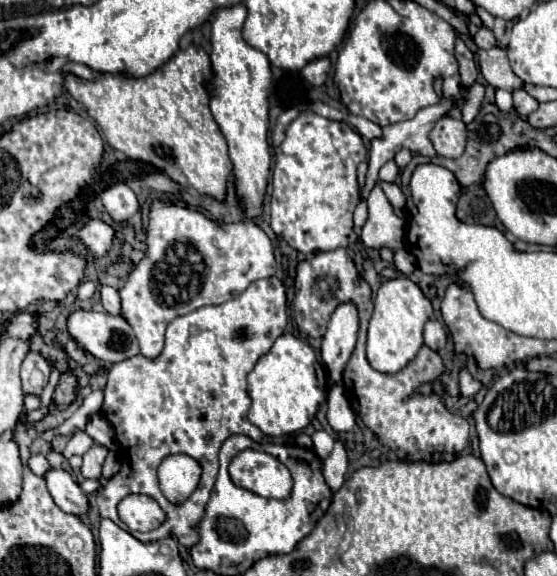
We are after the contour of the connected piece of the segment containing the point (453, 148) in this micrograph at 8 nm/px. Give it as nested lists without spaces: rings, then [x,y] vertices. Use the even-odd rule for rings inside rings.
[[[445,116],[435,124],[429,138],[431,138],[439,156],[459,158],[465,150],[465,140],[467,140],[465,122],[451,118],[451,116]]]

